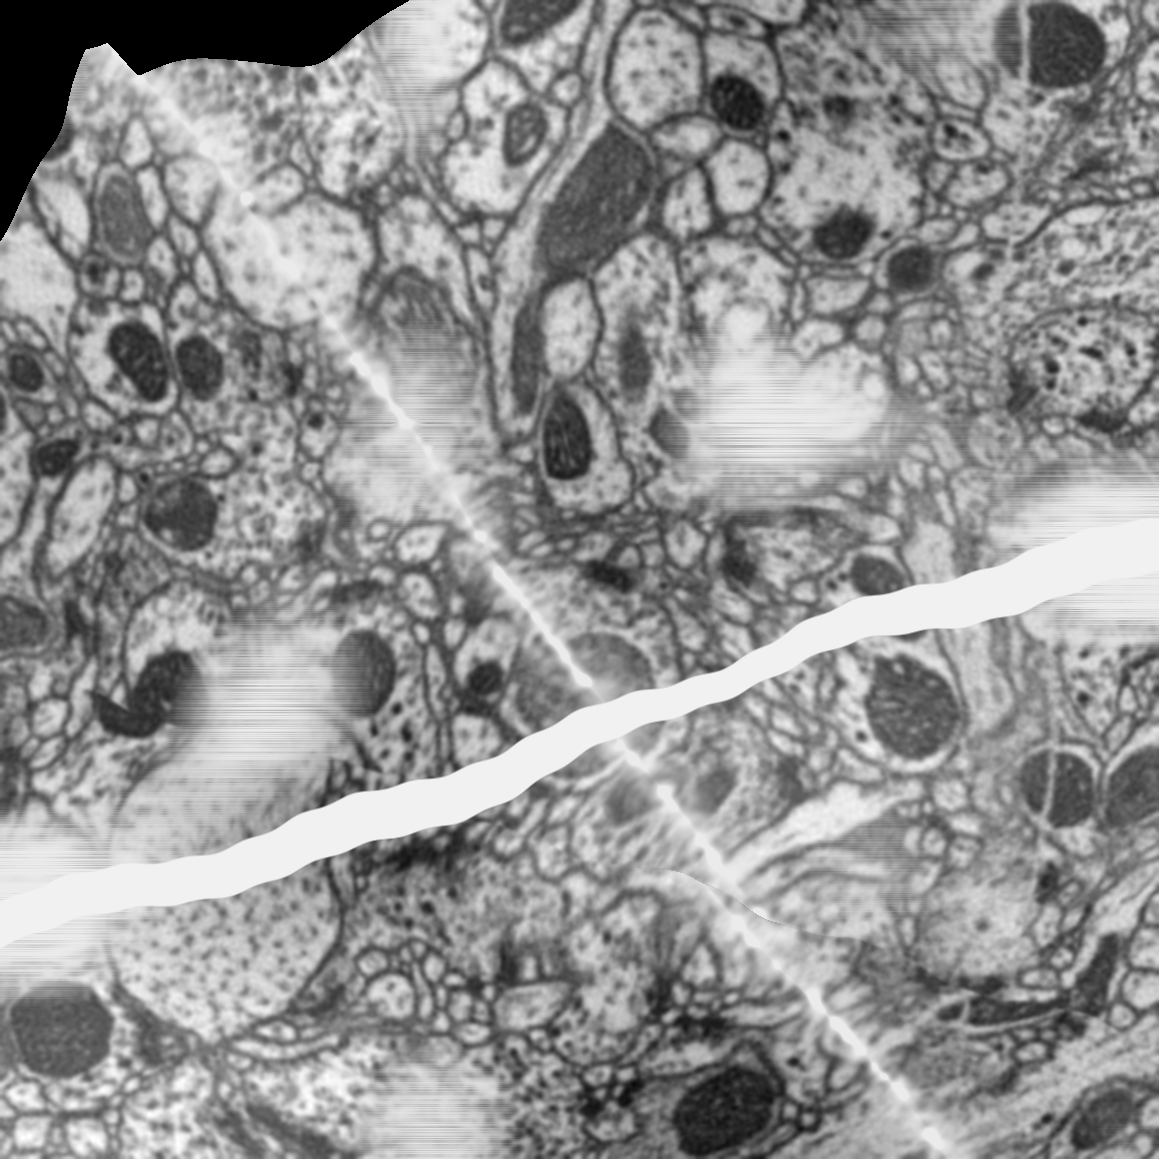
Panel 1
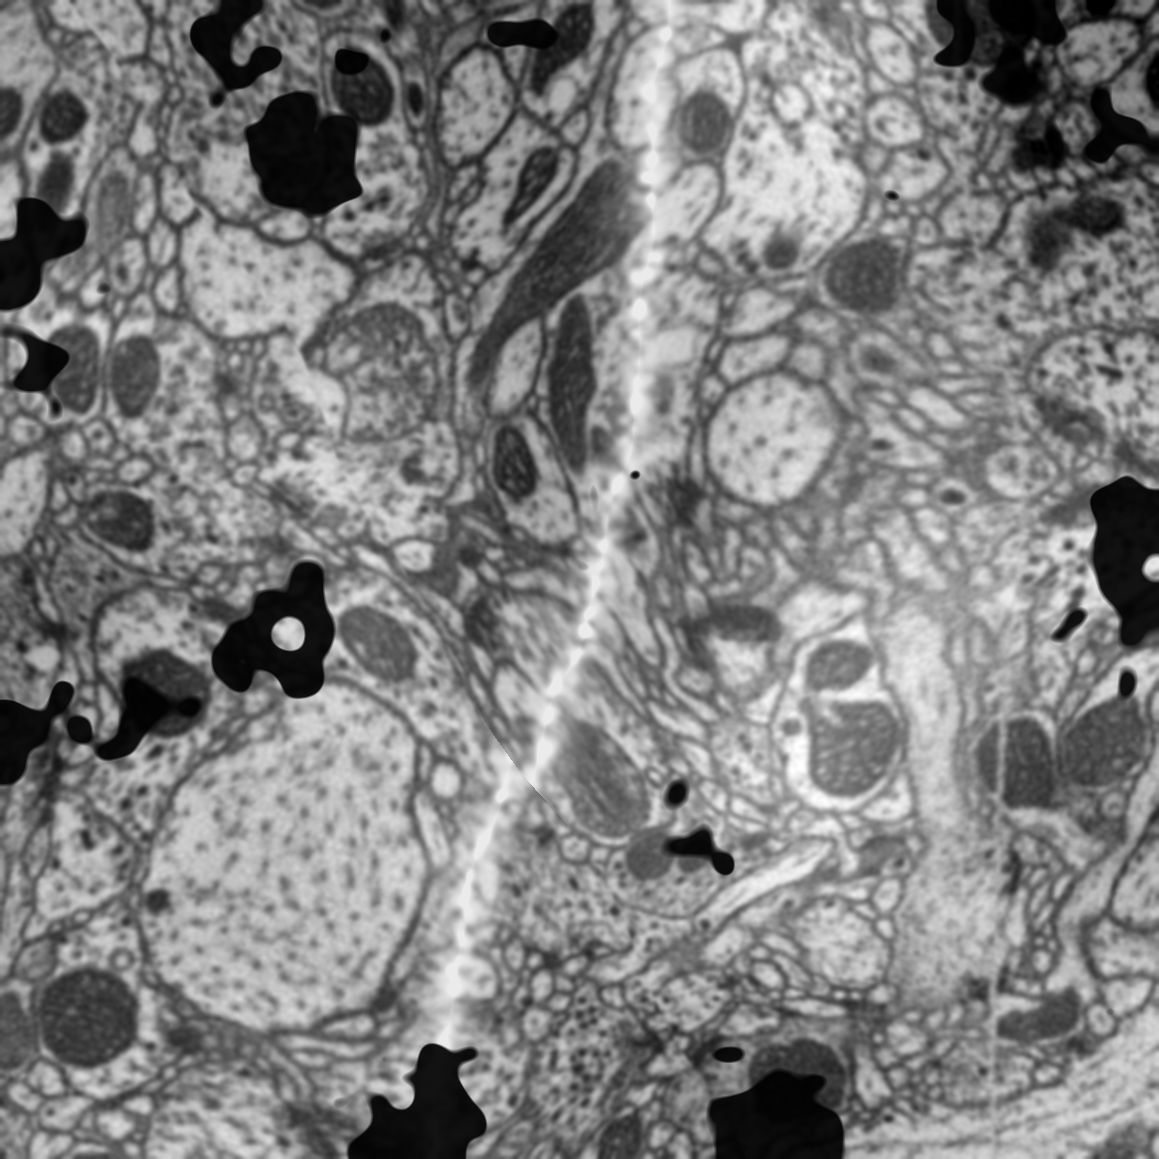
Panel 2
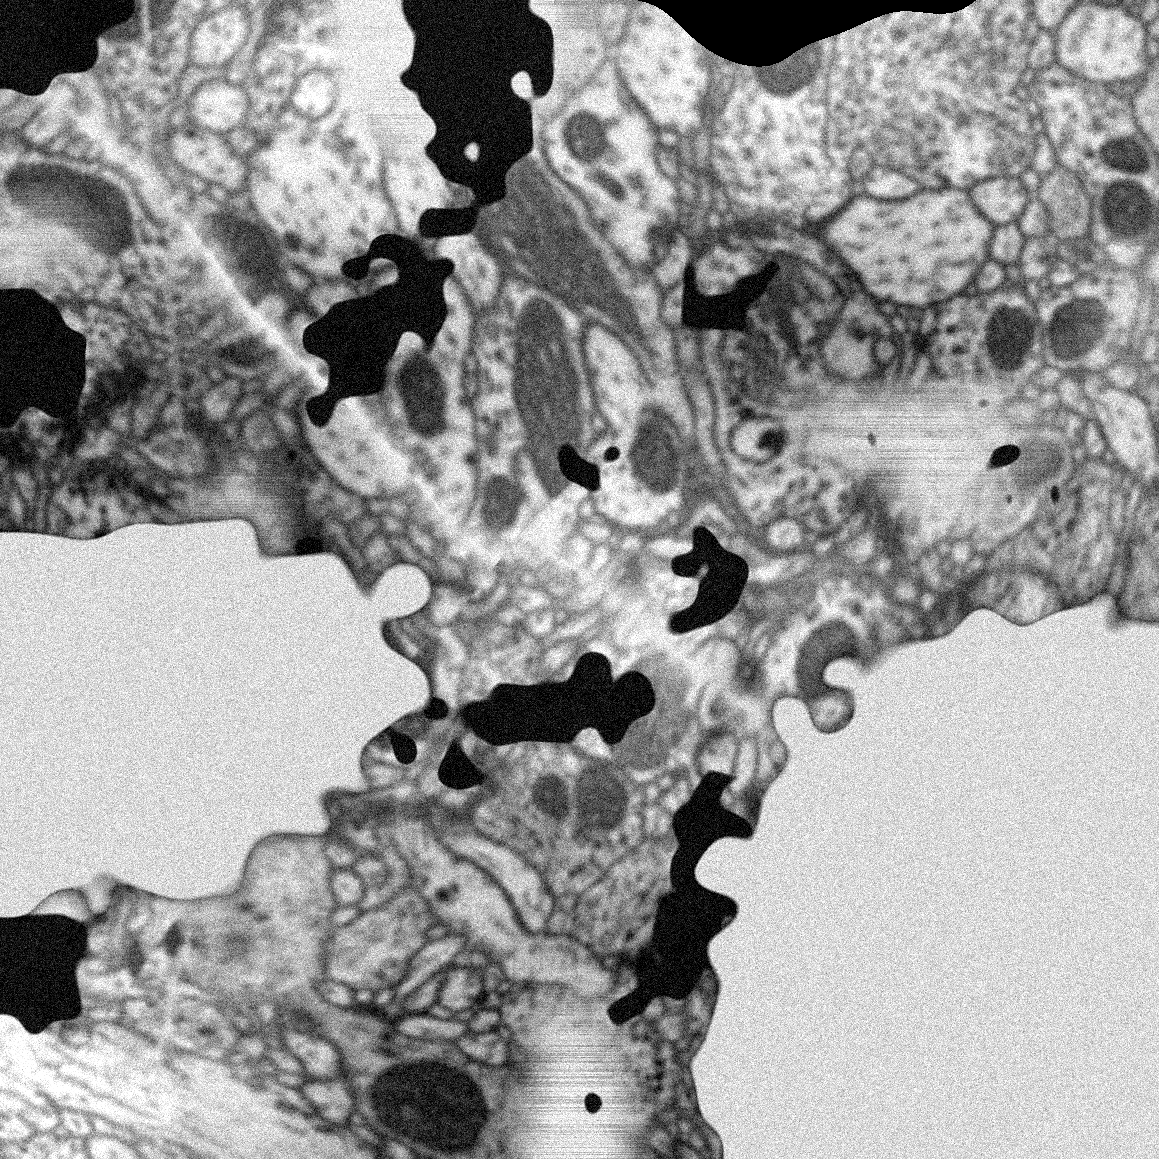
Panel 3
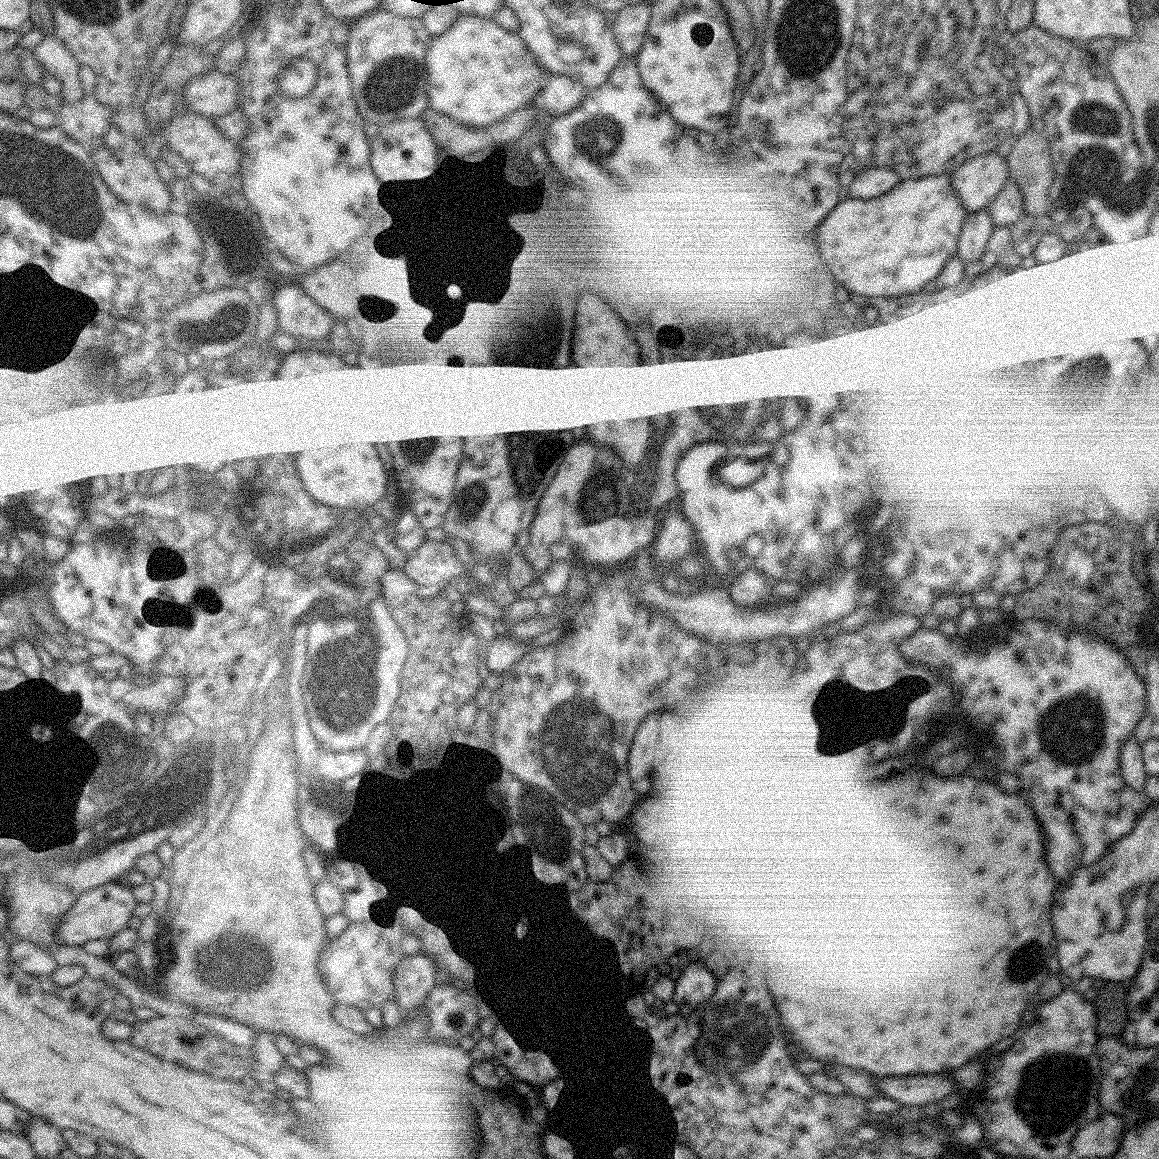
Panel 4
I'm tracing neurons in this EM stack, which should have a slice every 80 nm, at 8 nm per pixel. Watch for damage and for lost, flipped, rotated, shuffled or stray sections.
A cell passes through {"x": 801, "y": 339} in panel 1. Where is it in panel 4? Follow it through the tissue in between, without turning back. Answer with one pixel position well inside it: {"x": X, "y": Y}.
{"x": 300, "y": 317}

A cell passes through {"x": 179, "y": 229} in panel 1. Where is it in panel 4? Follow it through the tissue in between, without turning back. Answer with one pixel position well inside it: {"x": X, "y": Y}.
{"x": 978, "y": 229}

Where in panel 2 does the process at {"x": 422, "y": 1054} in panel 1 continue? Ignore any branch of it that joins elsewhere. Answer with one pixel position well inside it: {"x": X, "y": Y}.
{"x": 535, "y": 1023}

